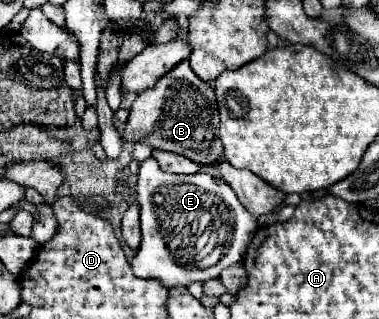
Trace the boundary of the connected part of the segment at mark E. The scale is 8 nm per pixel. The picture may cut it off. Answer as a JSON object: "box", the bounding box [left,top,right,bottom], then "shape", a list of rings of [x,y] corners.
{"box":[132,156,258,288],"shape":[[[152,156],[140,164],[136,194],[138,194],[140,218],[142,218],[142,242],[132,260],[132,270],[138,278],[156,278],[166,288],[172,288],[176,284],[188,286],[192,282],[206,282],[218,278],[224,268],[244,260],[246,246],[250,244],[258,228],[252,214],[246,212],[246,208],[240,204],[238,196],[226,182],[222,180],[218,182],[216,178],[204,172],[192,176],[162,172]]]}

